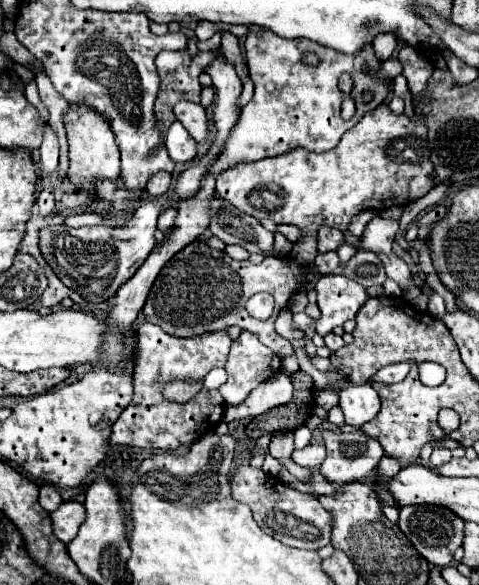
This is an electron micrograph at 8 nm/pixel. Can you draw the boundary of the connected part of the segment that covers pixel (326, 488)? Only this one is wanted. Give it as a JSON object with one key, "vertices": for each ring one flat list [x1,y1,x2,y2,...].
{"vertices":[[316,472,312,474,312,484,310,486,306,486,306,492,312,492,312,494,326,494,326,496,332,496,334,492,336,492,336,488,330,484,330,482,326,482,326,480,322,480,320,476,316,476]]}

